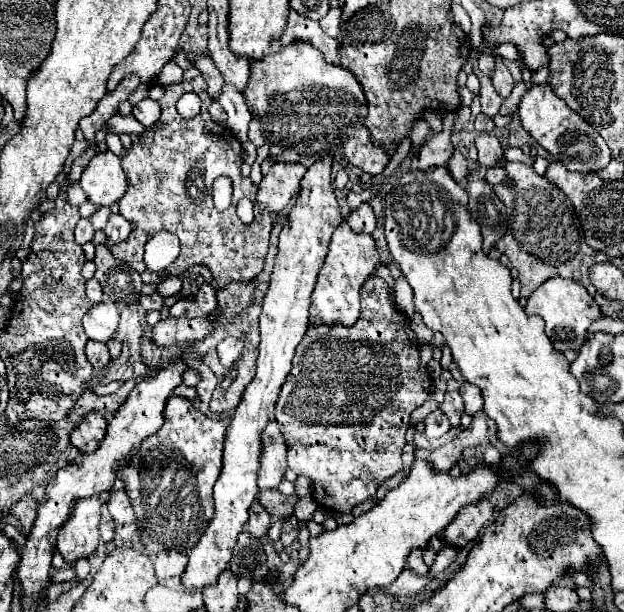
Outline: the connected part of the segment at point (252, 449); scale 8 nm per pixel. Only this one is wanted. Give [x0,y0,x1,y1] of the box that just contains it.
[182,161,342,589]

